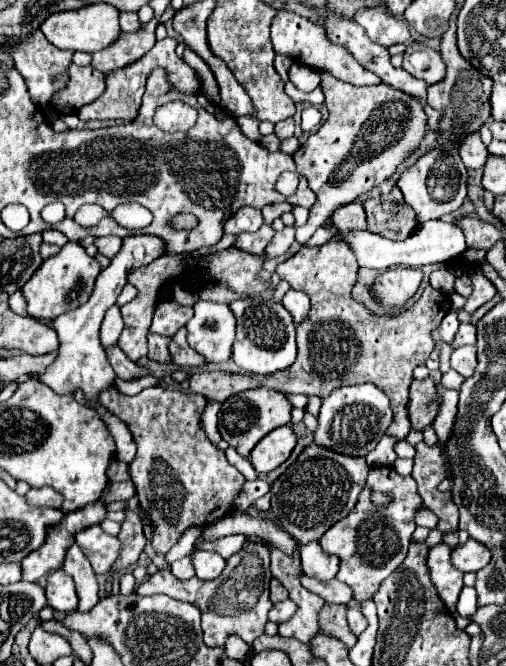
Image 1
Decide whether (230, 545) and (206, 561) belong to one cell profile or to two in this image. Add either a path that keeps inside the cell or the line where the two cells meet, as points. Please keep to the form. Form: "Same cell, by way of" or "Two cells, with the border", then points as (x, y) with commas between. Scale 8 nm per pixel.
Two cells, with the border (200, 548), (207, 551), (217, 552), (218, 554), (220, 554), (220, 556), (222, 556), (222, 558), (225, 558), (227, 561)

